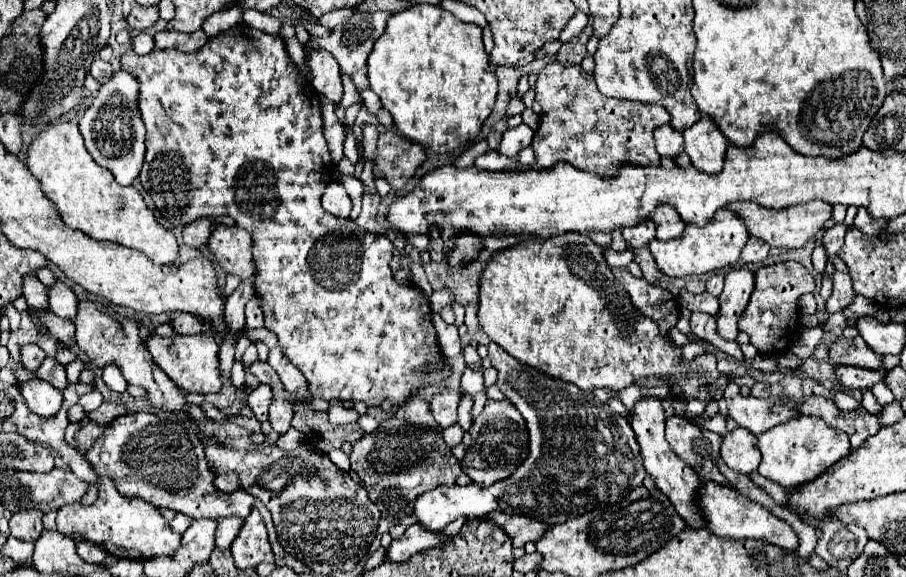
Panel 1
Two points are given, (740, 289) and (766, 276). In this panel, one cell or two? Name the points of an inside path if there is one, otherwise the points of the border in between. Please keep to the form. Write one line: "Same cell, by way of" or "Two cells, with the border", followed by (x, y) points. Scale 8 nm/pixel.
Two cells, with the border (740, 332), (738, 330), (739, 317), (747, 308), (749, 299), (754, 291), (755, 272)

